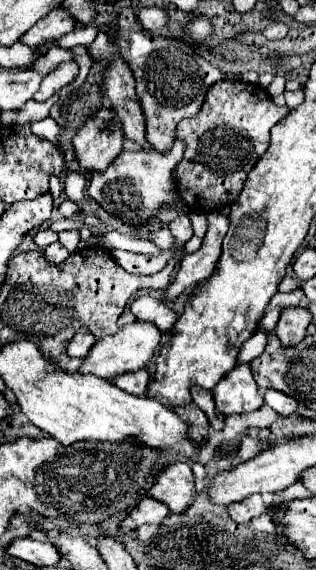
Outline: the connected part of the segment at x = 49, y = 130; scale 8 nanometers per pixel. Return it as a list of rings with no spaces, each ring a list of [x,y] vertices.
[[[46,117],[46,119],[42,119],[42,121],[34,121],[34,123],[30,125],[30,129],[32,129],[34,135],[38,135],[38,137],[42,137],[42,139],[54,143],[54,145],[58,145],[60,125],[58,125],[52,117]]]

